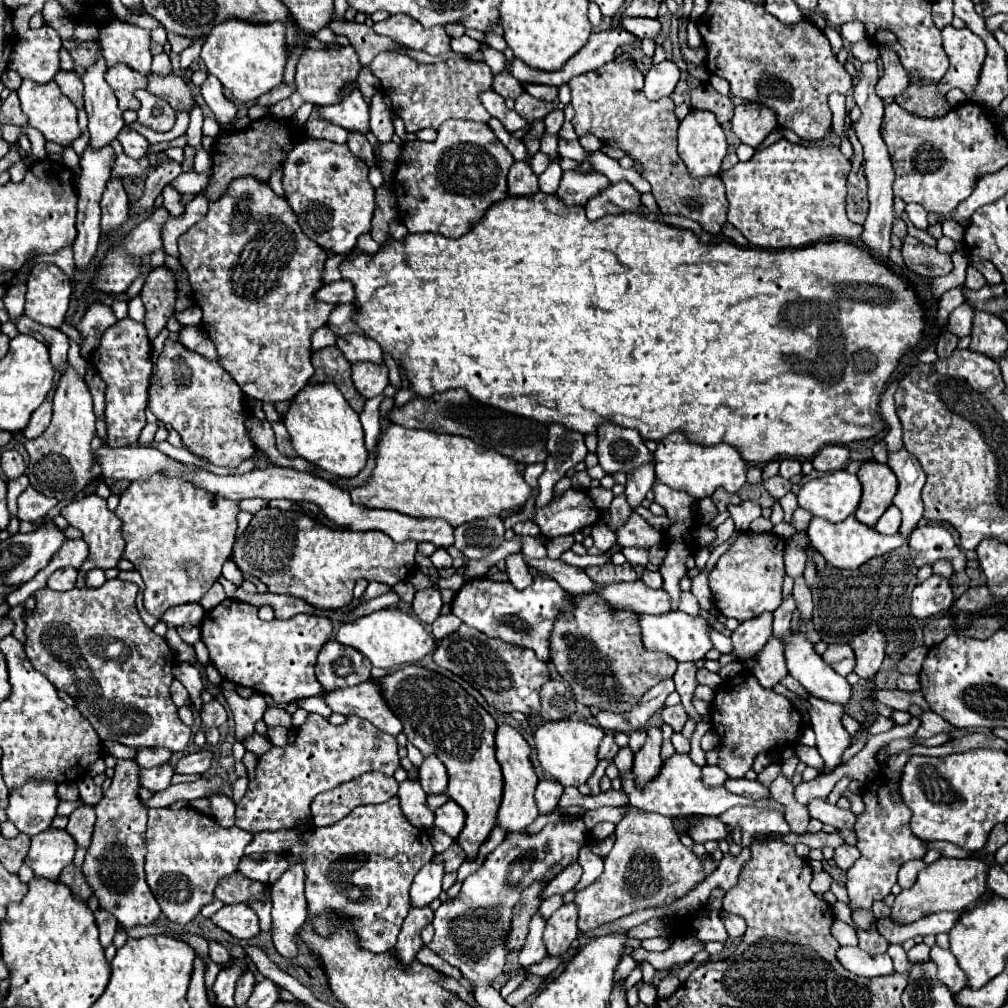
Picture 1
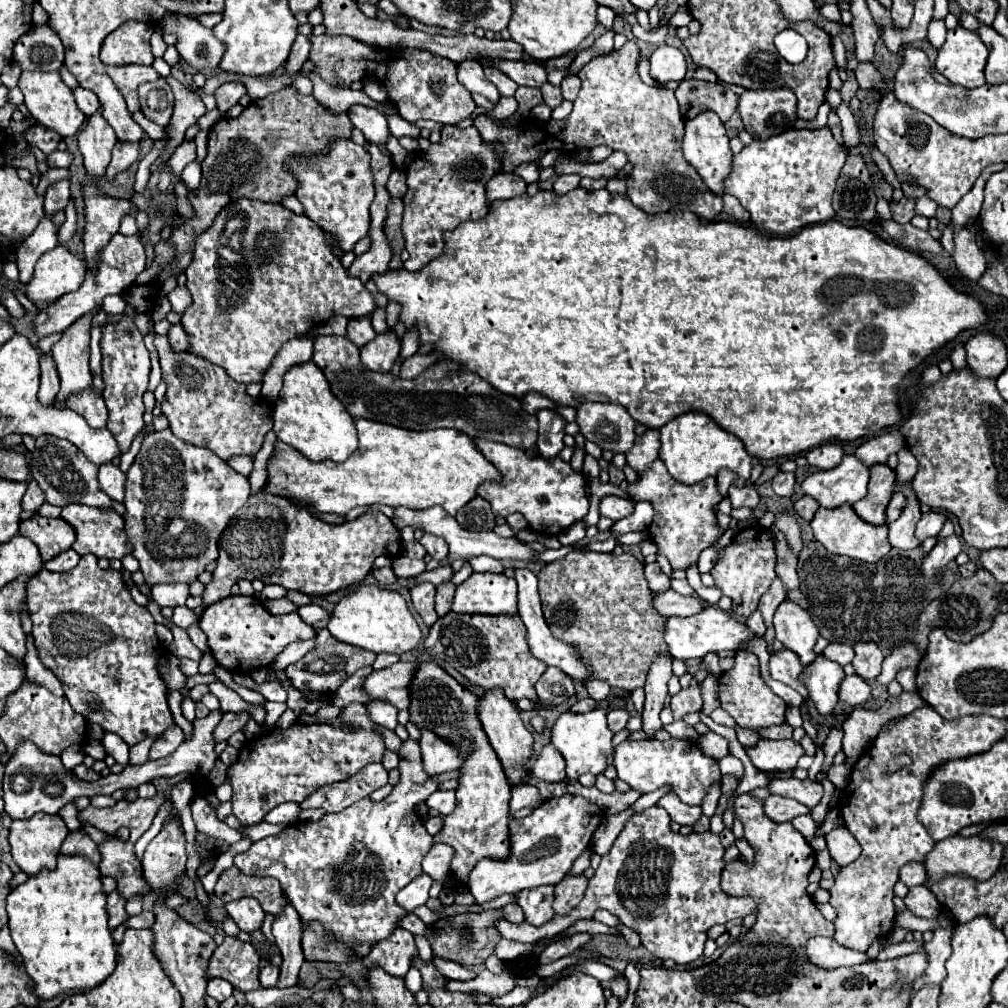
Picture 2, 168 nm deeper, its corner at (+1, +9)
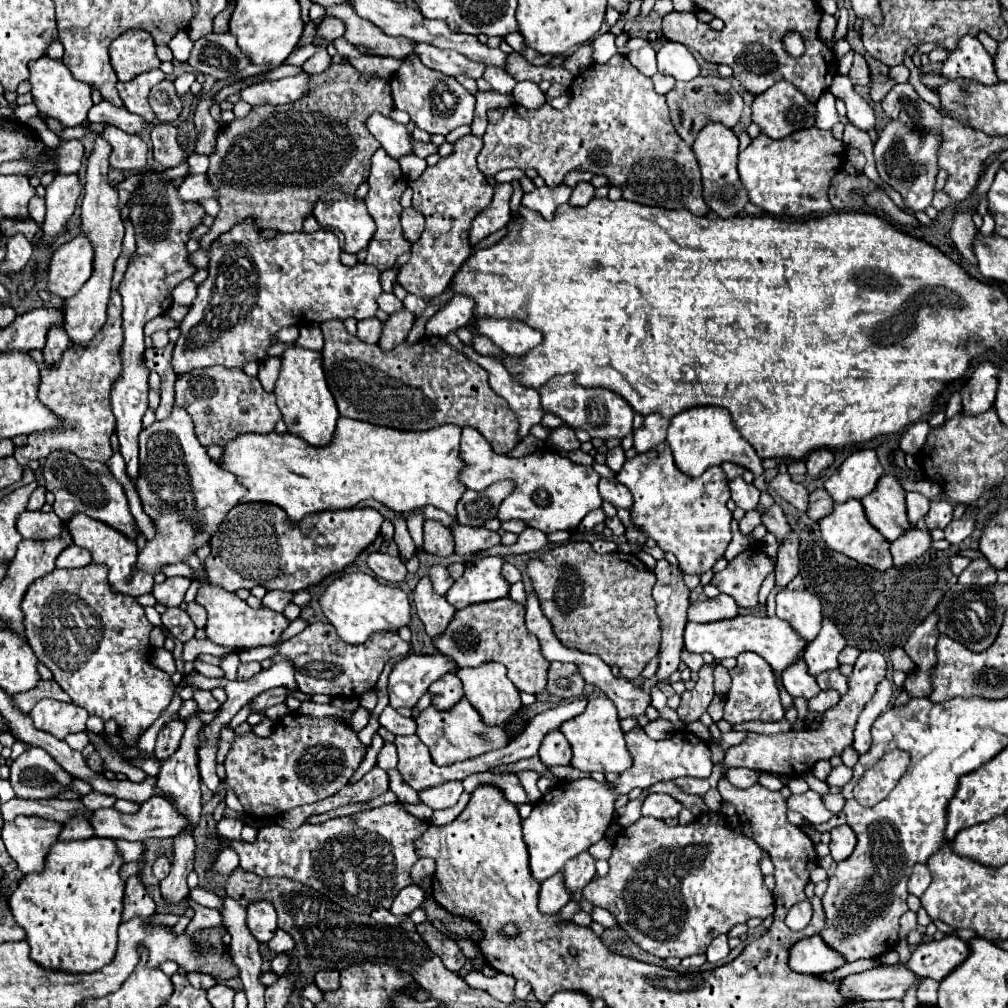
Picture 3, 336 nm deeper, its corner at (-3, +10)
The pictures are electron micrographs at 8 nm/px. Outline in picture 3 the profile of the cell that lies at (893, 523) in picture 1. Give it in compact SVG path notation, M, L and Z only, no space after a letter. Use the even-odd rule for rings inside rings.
M908 492L906 494L906 508L908 508L908 520L910 520L910 524L916 524L920 518L926 516L928 504L930 504L930 500L924 498L918 492Z

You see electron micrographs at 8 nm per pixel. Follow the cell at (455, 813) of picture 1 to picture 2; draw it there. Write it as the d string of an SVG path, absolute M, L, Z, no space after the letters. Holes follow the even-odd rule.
M442 789L434 791L434 793L432 793L432 795L426 799L426 805L428 805L430 809L440 811L442 815L452 813L452 811L454 811L454 807L456 807L454 803L456 803L454 791L442 791Z

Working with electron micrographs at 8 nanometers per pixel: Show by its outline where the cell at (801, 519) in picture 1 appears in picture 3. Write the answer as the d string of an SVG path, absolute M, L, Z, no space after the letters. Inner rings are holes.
M818 488L818 490L814 490L814 492L810 494L810 504L808 504L806 514L808 514L812 520L818 522L818 520L824 518L826 514L830 514L832 508L834 508L834 504L832 504L830 496L826 496L826 490L824 490L824 488Z

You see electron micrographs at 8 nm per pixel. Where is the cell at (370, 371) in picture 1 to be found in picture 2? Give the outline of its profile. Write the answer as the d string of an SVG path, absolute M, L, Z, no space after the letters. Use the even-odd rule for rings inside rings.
M386 331L376 335L374 341L364 345L360 349L360 359L362 363L372 369L372 371L390 371L396 357L400 355L400 339L396 337L394 331Z

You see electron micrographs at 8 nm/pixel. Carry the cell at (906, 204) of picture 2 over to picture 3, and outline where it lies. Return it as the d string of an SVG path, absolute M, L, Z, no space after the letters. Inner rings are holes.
M890 120L886 128L880 132L878 142L874 144L874 156L876 156L876 168L880 178L890 184L896 192L900 192L904 204L912 212L924 212L934 196L934 182L938 174L936 166L936 150L938 150L938 136L934 134L922 134L922 132L910 132L906 124L900 120Z

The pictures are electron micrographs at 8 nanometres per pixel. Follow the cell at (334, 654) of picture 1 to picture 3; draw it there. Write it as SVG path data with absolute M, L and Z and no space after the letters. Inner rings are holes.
M310 624L298 636L266 648L252 648L250 652L240 652L242 662L262 662L266 658L282 656L296 668L296 682L300 692L304 694L326 694L326 696L340 696L340 698L358 698L366 690L376 686L376 680L384 668L384 664L394 656L408 654L410 644L404 642L398 634L394 636L372 636L366 644L346 644L336 632L332 624Z

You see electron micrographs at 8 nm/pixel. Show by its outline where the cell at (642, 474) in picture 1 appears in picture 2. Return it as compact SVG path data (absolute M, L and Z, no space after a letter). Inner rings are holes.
M648 429L642 437L636 437L634 447L626 453L626 461L634 471L644 471L656 457L660 449L660 431Z

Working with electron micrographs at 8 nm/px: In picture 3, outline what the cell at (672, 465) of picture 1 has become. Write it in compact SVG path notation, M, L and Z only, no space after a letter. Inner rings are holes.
M696 406L696 408L688 408L688 410L676 414L670 420L666 442L670 444L678 470L692 478L700 476L706 468L720 466L724 462L740 464L746 470L750 470L754 476L760 476L764 472L760 456L756 454L752 444L746 442L740 436L740 432L734 428L730 412L726 412L720 406Z

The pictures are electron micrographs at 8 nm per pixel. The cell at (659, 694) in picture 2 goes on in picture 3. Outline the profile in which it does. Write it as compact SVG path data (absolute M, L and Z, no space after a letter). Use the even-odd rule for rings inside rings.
M658 560L656 568L656 584L652 590L652 596L658 604L658 616L662 620L662 642L660 642L660 650L658 650L658 670L656 670L656 678L658 682L668 682L668 678L678 670L680 664L680 654L682 654L682 628L686 626L686 608L688 608L688 596L690 590L684 586L682 580L682 572L678 568L674 568L672 564L668 564L666 560Z

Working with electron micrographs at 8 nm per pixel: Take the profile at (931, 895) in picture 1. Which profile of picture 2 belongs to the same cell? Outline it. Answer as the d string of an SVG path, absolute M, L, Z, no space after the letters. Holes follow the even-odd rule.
M952 835L952 837L946 837L944 841L936 843L934 849L928 853L928 859L924 863L926 871L928 871L928 881L938 881L938 879L942 879L946 875L954 875L958 871L976 879L976 881L986 881L1002 865L1002 853L1004 853L1002 843L990 841L986 837L980 837L980 835L972 835L972 837Z

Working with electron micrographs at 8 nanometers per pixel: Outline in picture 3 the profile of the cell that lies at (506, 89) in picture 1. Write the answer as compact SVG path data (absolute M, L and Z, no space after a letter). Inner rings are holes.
M486 68L484 80L500 94L512 94L512 90L516 86L516 80L510 74L506 74L506 70L502 70L502 68Z

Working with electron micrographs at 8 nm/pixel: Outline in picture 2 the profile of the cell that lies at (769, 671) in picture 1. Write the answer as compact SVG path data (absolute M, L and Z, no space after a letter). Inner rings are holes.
M784 649L784 651L776 651L770 657L770 673L772 673L772 679L790 685L792 689L796 689L806 699L808 697L808 689L806 689L806 685L802 685L798 681L798 677L800 677L802 671L804 671L804 665L800 663L800 659L798 659L798 655L794 651Z

